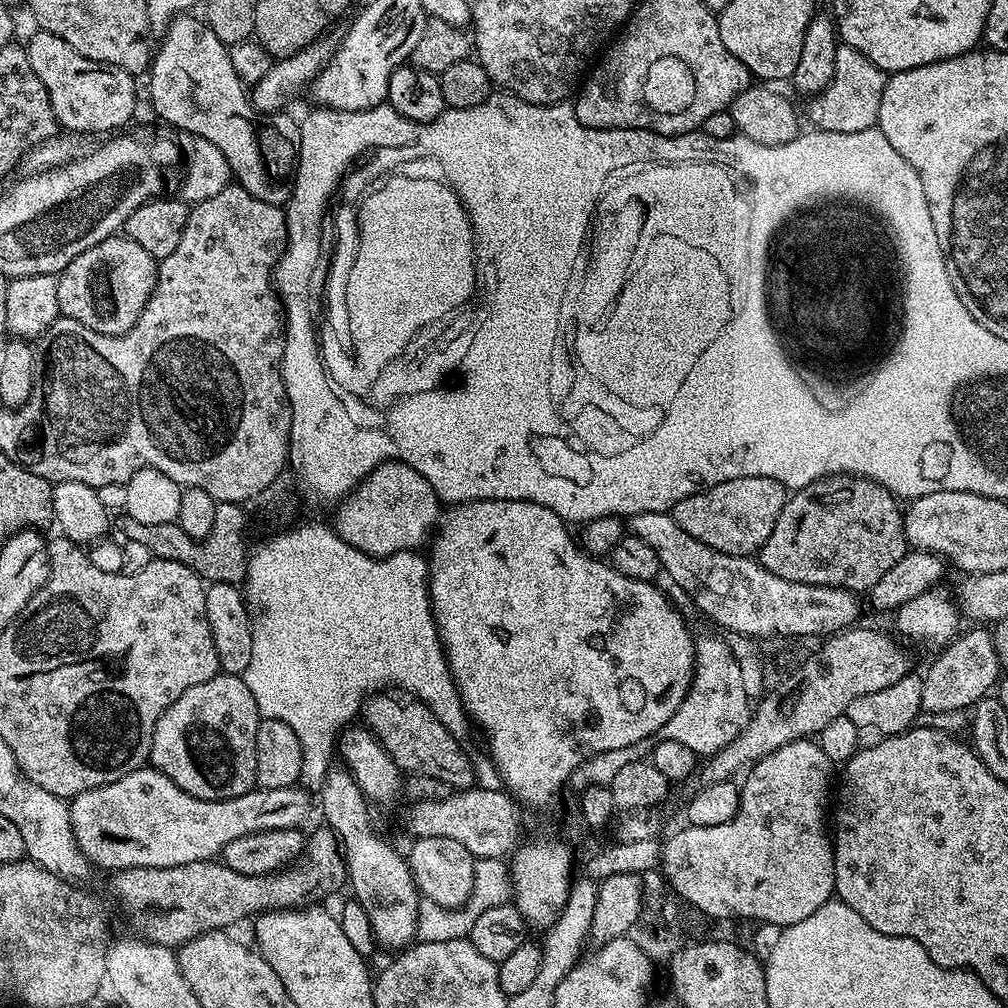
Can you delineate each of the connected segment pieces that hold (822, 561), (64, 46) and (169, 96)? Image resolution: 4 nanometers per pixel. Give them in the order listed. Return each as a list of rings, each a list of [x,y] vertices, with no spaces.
[[[829,476],[816,480],[810,486],[797,488],[785,499],[782,514],[770,530],[770,538],[758,549],[760,565],[778,578],[814,586],[844,588],[847,592],[867,593],[910,550],[904,537],[904,514],[897,497],[889,488],[883,488],[863,476]]]
[[[39,30],[33,31],[33,36],[26,41],[26,47],[28,50],[28,61],[30,66],[34,70],[34,74],[38,74],[38,78],[42,78],[42,86],[46,86],[46,94],[50,94],[50,106],[54,110],[56,115],[56,123],[61,129],[67,130],[72,134],[81,134],[80,132],[108,132],[104,134],[112,134],[115,128],[120,128],[132,115],[136,112],[136,84],[134,76],[128,73],[124,69],[119,69],[118,66],[103,64],[102,62],[91,61],[90,58],[83,57],[82,54],[78,54],[77,50],[74,50],[73,46],[64,42],[62,38],[55,37],[54,34],[49,32],[41,32]]]
[[[181,14],[168,25],[163,36],[164,41],[155,49],[150,75],[147,77],[153,110],[166,123],[181,128],[181,133],[201,136],[206,138],[206,142],[214,142],[214,146],[222,150],[235,183],[245,188],[251,196],[267,204],[287,205],[300,155],[300,120],[292,116],[285,120],[268,118],[260,128],[260,136],[256,133],[257,117],[254,115],[246,86],[240,81],[238,74],[234,74],[234,66],[230,66],[228,48],[208,29],[203,19],[196,17],[195,20],[192,14]]]

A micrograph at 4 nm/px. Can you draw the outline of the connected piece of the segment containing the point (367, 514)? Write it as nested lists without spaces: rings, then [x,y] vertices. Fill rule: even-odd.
[[[388,460],[378,465],[354,491],[339,501],[334,531],[344,541],[368,556],[386,557],[395,552],[411,553],[429,543],[442,519],[440,500],[432,489],[433,481],[418,474],[411,464]]]

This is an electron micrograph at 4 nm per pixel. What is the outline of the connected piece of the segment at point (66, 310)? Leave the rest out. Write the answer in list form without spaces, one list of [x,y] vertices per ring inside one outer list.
[[[107,236],[74,258],[59,273],[58,306],[60,316],[74,318],[103,336],[126,334],[138,322],[156,285],[158,261],[129,236]]]

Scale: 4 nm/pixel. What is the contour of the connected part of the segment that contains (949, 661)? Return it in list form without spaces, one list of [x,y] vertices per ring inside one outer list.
[[[972,626],[972,629],[967,632],[967,630],[961,631],[959,635],[957,635],[956,639],[952,641],[951,644],[948,645],[947,648],[943,649],[939,653],[940,656],[936,661],[933,662],[932,665],[928,668],[928,673],[923,673],[922,679],[924,681],[924,689],[922,690],[922,709],[925,713],[928,712],[960,712],[965,708],[965,710],[971,709],[975,704],[978,703],[979,700],[984,699],[985,696],[989,695],[997,687],[998,681],[1002,676],[1002,669],[1000,667],[1000,663],[998,662],[998,654],[994,650],[994,638],[992,637],[991,631],[987,627],[984,626]]]

